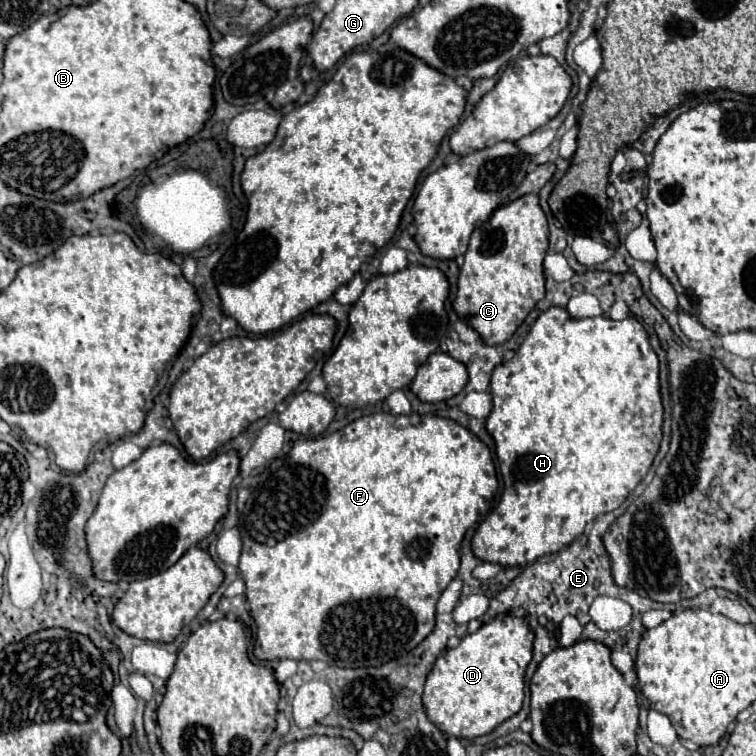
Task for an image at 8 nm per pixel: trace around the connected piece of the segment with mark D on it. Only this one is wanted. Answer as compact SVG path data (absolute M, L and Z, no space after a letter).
M509 614L493 618L475 634L461 638L457 648L443 652L429 670L423 708L447 736L477 738L515 716L523 704L525 668L533 658L533 634L525 620Z

